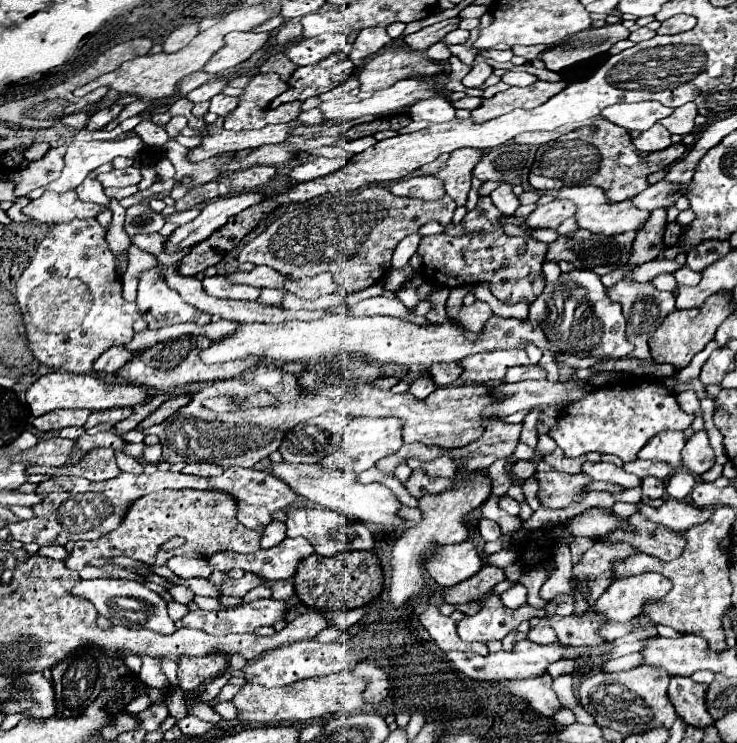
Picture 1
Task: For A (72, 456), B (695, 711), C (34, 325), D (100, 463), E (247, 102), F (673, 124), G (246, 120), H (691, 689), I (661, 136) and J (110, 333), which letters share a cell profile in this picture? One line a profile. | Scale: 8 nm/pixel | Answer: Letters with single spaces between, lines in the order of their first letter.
A
B H
C J
D
E G
F
I

